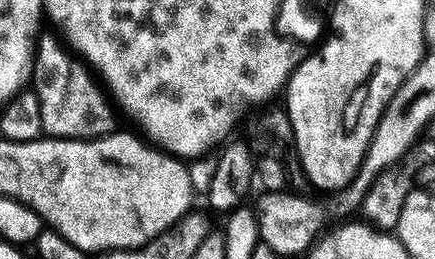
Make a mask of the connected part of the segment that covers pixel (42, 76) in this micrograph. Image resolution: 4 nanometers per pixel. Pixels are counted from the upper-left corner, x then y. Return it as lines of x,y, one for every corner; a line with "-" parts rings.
43,33
37,40
33,76
33,90
41,105
44,132
52,139
97,139
112,134
111,111
113,112
113,109
104,92
100,90
97,83
95,85
91,81
92,74
72,58
60,40
54,34
52,35

